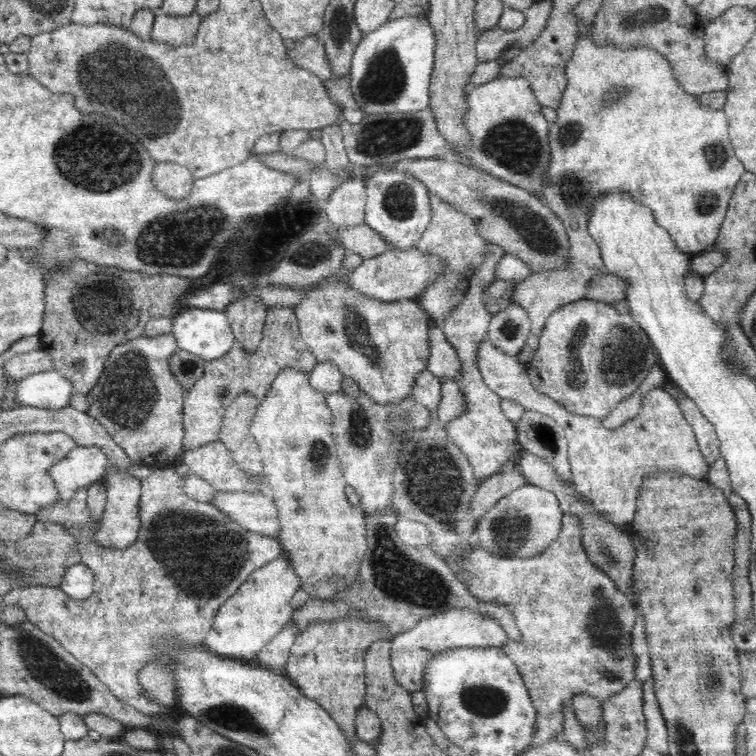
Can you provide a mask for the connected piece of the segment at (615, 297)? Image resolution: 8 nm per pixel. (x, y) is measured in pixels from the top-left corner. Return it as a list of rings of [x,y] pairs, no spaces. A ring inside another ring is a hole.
[[[607,271],[593,276],[586,287],[584,298],[602,301],[611,305],[613,302],[626,300],[626,279]]]

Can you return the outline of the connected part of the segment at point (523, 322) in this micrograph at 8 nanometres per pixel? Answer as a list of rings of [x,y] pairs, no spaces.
[[[510,305],[491,318],[486,338],[508,356],[517,356],[529,339],[530,327],[526,309]]]

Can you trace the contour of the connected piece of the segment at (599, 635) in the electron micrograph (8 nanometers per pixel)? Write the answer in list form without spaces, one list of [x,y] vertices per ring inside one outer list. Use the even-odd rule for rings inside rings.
[[[563,511],[560,534],[542,554],[530,558],[504,558],[492,554],[486,549],[480,547],[478,544],[474,543],[474,546],[468,549],[461,556],[461,563],[459,564],[459,567],[452,567],[452,565],[449,565],[449,568],[452,571],[455,570],[455,575],[457,577],[467,576],[467,581],[465,582],[466,589],[470,590],[470,595],[472,595],[473,598],[476,598],[478,601],[484,603],[496,603],[498,605],[504,605],[504,607],[510,607],[510,611],[514,612],[514,617],[516,617],[516,622],[518,622],[517,626],[520,628],[522,638],[520,638],[520,640],[516,640],[516,642],[514,642],[514,640],[506,640],[506,646],[504,646],[502,650],[518,667],[518,670],[524,679],[524,684],[528,687],[530,697],[532,697],[532,703],[534,703],[534,707],[536,707],[536,733],[534,734],[532,742],[530,742],[530,746],[526,749],[529,749],[530,747],[537,747],[552,737],[562,735],[565,716],[564,708],[568,704],[572,705],[572,698],[574,698],[576,694],[584,692],[594,698],[597,698],[602,703],[606,700],[606,698],[610,698],[610,696],[618,694],[635,679],[634,670],[636,670],[637,661],[632,647],[632,631],[635,626],[635,621],[638,618],[637,608],[633,602],[631,602],[631,600],[626,597],[620,589],[618,589],[618,586],[614,583],[614,581],[606,575],[604,571],[600,571],[600,569],[598,569],[598,567],[596,567],[596,565],[588,559],[586,549],[582,544],[582,527],[580,527],[580,523],[578,523],[578,515]]]

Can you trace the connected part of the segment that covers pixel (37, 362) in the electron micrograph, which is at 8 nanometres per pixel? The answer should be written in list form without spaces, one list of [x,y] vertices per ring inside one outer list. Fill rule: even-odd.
[[[46,348],[18,354],[3,364],[4,372],[9,378],[18,382],[26,376],[37,372],[46,372],[53,368],[55,355]]]

